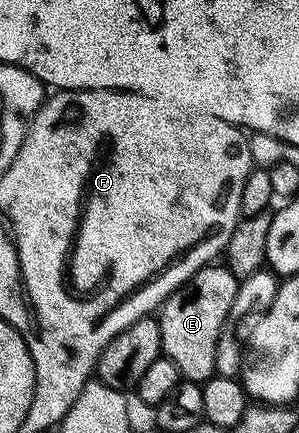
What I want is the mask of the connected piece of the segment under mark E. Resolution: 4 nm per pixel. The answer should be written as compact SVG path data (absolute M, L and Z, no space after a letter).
M227 267L203 269L164 302L157 320L165 357L179 368L184 381L206 383L216 376L218 340L238 297L240 282Z

